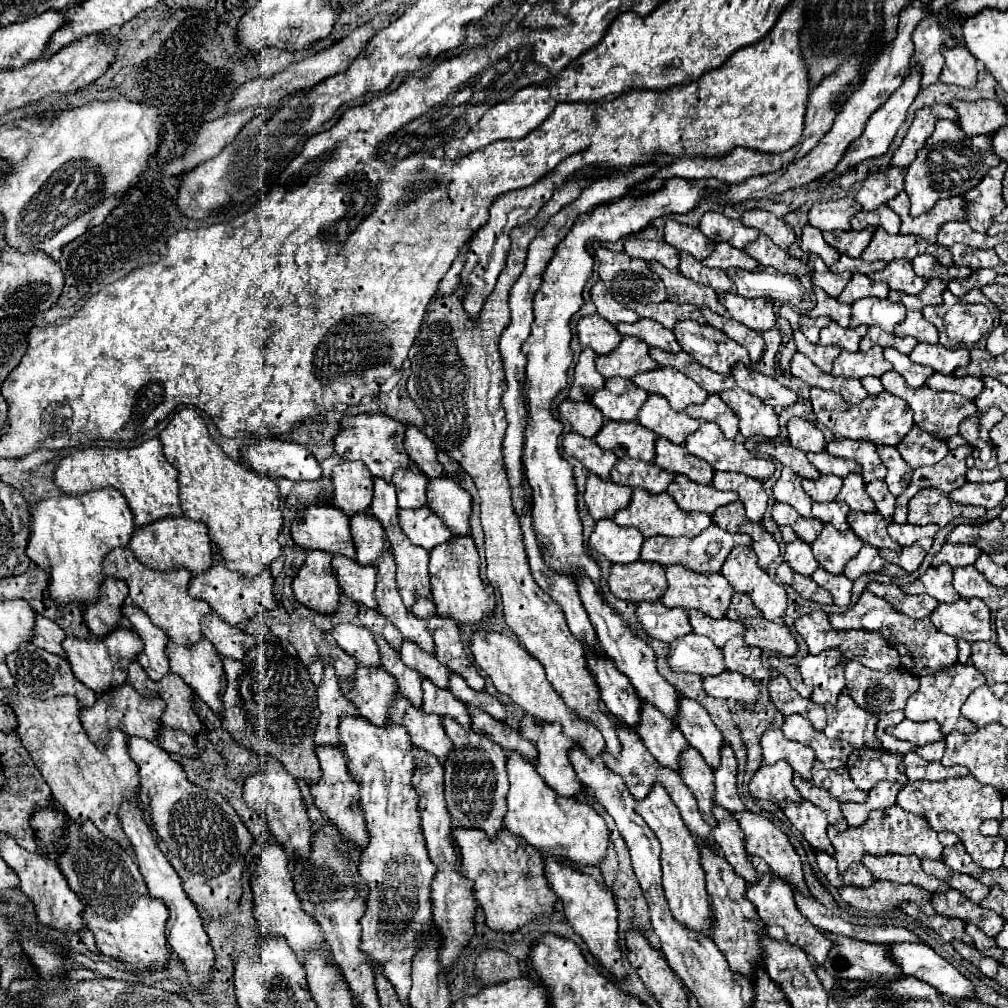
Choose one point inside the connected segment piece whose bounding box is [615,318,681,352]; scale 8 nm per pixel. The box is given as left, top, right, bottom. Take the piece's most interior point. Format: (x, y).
(651, 333)

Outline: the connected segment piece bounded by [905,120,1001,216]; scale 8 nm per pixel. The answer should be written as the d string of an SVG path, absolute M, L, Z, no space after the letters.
M939 120L925 148L919 150L915 162L907 168L905 192L911 198L911 216L921 216L939 200L961 196L967 190L975 188L983 180L983 176L999 162L999 156L991 152L991 136L967 136L955 122Z

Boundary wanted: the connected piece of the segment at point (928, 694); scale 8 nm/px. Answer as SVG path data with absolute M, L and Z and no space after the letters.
M953 664L947 670L941 670L937 674L929 674L919 678L921 686L915 694L909 696L907 706L905 706L905 718L915 720L915 722L923 722L923 720L937 720L941 724L943 734L949 734L953 730L959 732L971 732L973 724L969 720L965 720L961 716L961 706L965 704L967 696L985 684L985 678L979 674L979 670L971 664Z

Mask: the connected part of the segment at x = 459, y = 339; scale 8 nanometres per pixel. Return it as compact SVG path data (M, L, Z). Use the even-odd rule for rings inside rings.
M571 180L571 182L567 182L565 188L555 190L553 198L541 208L537 218L533 218L531 222L511 230L511 250L509 250L509 256L507 256L507 264L505 264L505 268L501 270L501 274L497 278L495 290L485 300L481 316L479 316L477 322L471 322L469 316L463 310L463 304L461 304L463 294L465 294L465 286L463 284L459 284L457 290L449 298L441 298L441 300L435 302L435 310L429 314L427 330L421 330L421 336L415 340L415 344L413 344L411 352L409 352L411 376L409 376L409 382L407 382L407 390L409 390L409 396L413 398L413 402L423 412L427 428L431 428L431 440L435 442L435 446L439 450L443 450L449 458L459 462L461 468L475 480L475 488L477 488L477 492L481 496L481 526L483 526L483 532L485 532L487 580L491 584L499 586L501 600L503 600L505 622L517 634L517 638L523 642L525 650L545 666L547 680L563 696L565 704L579 716L579 720L587 720L589 724L595 724L595 728L599 728L603 738L605 738L607 750L613 756L619 756L621 744L619 744L619 738L615 734L613 722L609 720L609 716L605 712L605 706L599 700L599 688L595 688L595 680L587 672L583 642L575 640L575 636L571 636L571 630L567 628L563 610L539 588L539 584L535 584L535 580L531 576L531 570L527 568L527 554L525 554L525 548L523 548L523 534L521 534L521 528L519 528L519 516L515 514L515 508L513 508L513 502L511 502L511 488L509 488L509 480L507 480L507 468L503 464L503 446L501 446L501 442L503 442L505 430L501 430L501 434L499 434L499 428L507 428L505 410L501 406L501 396L503 396L507 384L505 384L505 372L503 372L503 358L501 358L501 352L499 352L499 338L501 338L501 332L509 324L509 306L507 306L509 290L511 290L511 286L515 284L515 280L519 278L519 274L525 268L529 242L547 224L547 220L555 212L559 212L563 206L571 204L587 184L591 184L591 182L587 182L587 180Z

